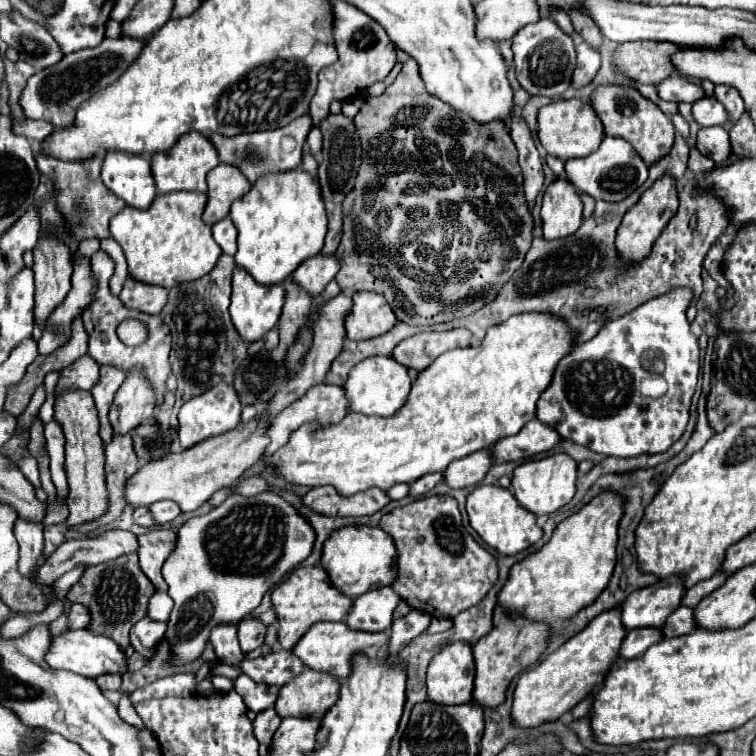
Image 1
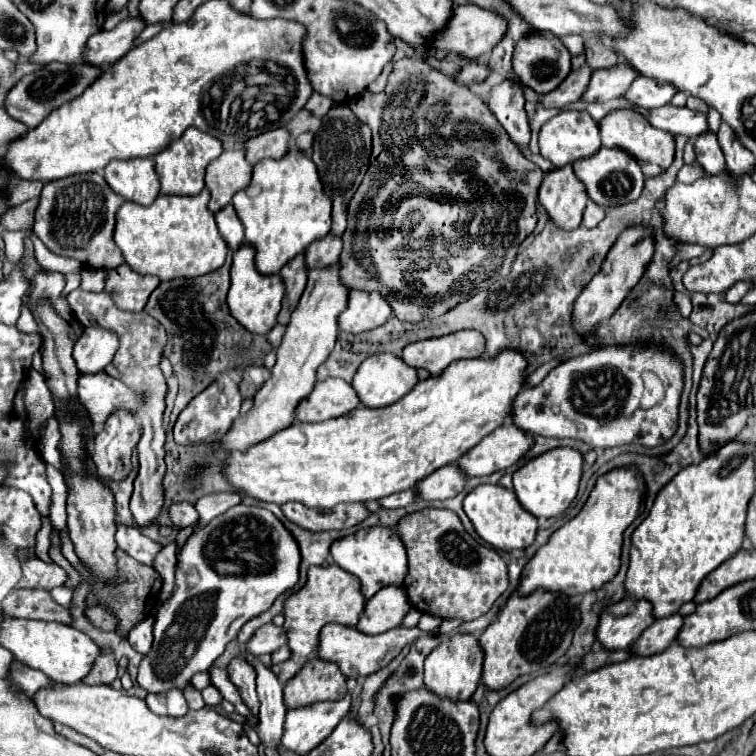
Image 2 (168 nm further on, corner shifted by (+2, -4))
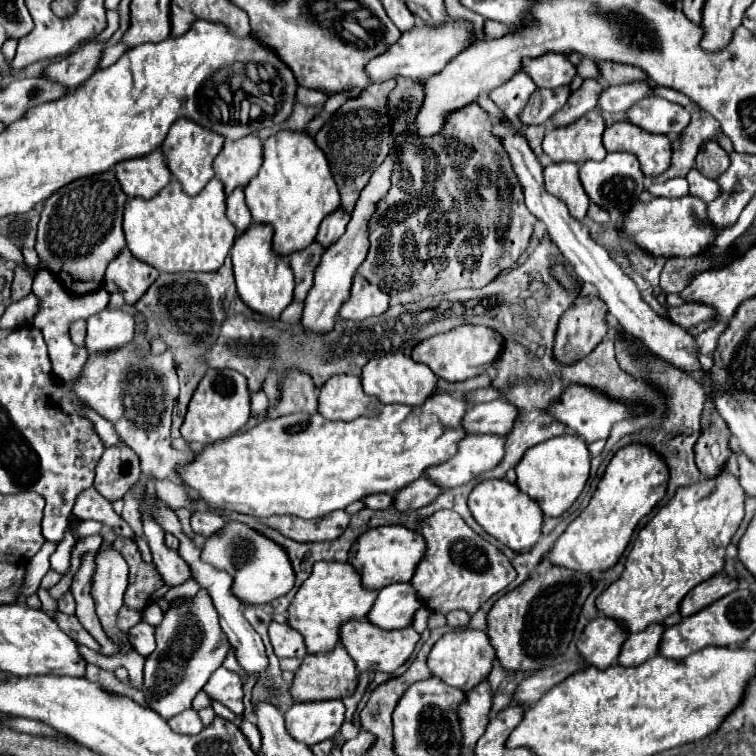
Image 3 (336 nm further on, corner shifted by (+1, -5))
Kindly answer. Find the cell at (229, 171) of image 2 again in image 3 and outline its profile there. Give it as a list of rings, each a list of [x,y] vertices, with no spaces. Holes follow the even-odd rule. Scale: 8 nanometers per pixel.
[[[243,136],[241,140],[227,140],[217,154],[213,168],[215,176],[231,194],[237,184],[249,184],[263,164],[263,144],[257,136]]]

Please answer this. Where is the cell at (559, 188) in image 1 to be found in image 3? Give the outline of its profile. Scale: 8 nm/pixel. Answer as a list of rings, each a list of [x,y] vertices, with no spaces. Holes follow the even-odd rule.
[[[557,162],[545,166],[545,184],[553,196],[567,204],[569,212],[577,220],[585,218],[589,198],[579,182],[579,166],[575,162]]]

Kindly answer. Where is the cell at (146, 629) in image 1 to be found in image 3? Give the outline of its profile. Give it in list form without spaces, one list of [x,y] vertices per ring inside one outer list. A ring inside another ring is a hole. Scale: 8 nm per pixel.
[[[141,622],[137,626],[133,626],[129,632],[129,642],[133,644],[133,648],[141,654],[141,656],[149,656],[155,648],[155,626]]]

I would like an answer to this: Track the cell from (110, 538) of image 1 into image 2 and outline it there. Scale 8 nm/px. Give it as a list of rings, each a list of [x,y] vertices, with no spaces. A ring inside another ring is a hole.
[[[38,557],[22,559],[22,579],[18,587],[22,589],[54,589],[68,581],[68,573],[58,563],[46,563]]]

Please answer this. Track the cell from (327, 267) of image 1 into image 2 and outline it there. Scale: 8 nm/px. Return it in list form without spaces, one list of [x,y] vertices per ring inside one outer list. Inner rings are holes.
[[[332,235],[320,239],[320,243],[312,243],[312,247],[308,247],[308,251],[304,253],[306,269],[328,269],[336,265],[340,257],[340,247],[342,239],[332,239]]]

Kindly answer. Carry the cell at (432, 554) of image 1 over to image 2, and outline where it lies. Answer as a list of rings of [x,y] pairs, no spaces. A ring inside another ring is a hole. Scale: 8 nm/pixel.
[[[424,509],[408,513],[396,525],[408,553],[404,591],[420,613],[440,619],[472,621],[482,617],[508,587],[508,571],[492,547],[480,545],[462,527],[458,515],[448,509]]]

